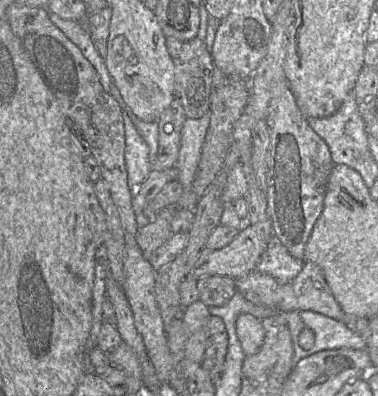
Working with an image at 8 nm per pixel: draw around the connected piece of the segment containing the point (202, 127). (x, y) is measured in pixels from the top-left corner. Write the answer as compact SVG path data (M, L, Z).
M210 109L201 118L187 118L180 132L180 148L175 163L177 178L183 188L192 186L210 122Z

